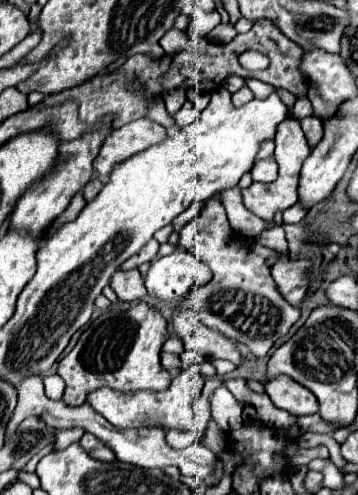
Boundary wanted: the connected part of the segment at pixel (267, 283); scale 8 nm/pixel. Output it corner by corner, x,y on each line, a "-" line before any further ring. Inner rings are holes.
210,199
202,213
184,229
180,229
178,245
194,253
212,269
212,279
206,285
194,287
194,291
190,291
190,295
180,303
180,309
186,307
196,311
196,317
202,325
212,327
238,343
244,343
256,357
264,357
272,349
272,345
280,337
284,337
300,319
300,309
290,305
278,293
266,259
254,255
250,249
238,249
238,245
234,243
236,239
238,235
234,235
232,227
228,225
226,211
216,199
-
228,291
254,297
220,297
228,295

